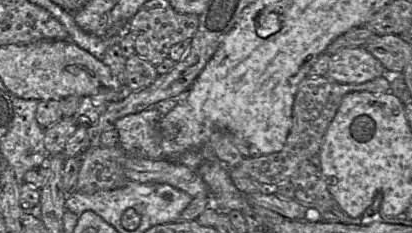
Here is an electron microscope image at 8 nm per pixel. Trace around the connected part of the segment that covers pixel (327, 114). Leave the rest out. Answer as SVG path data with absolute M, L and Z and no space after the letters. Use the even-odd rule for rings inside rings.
M326 76L317 77L317 78L306 78L305 80L303 80L301 82L301 84L299 86L299 89L298 89L298 92L297 92L296 97L295 97L294 106L293 106L292 128L290 130L290 133L288 135L288 138L287 138L287 141L286 141L286 144L285 144L284 148L281 151L277 152L277 153L263 154L262 156L248 157L248 158L242 160L238 165L234 166L233 168L229 168L229 176L230 176L230 172L233 169L237 169L237 170L240 170L242 173L248 175L249 177L252 177L252 178L258 180L259 182L265 183L265 184L275 184L275 185L277 185L282 181L290 180L290 178L298 170L298 168L300 167L300 165L304 161L311 160L311 158L316 154L319 155L322 143L324 141L324 137L325 137L326 132L327 132L327 129L328 129L330 123L333 121L333 119L334 119L334 117L335 117L335 115L336 115L336 113L337 113L337 111L338 111L338 109L339 109L339 107L341 105L342 99L348 93L352 93L352 92L387 93L389 91L390 91L390 82L385 77L378 77L378 78L374 79L374 80L372 80L372 81L369 81L369 82L366 82L366 83L360 83L360 84L341 84L341 83L337 83L337 82L334 82L334 81L328 79Z

